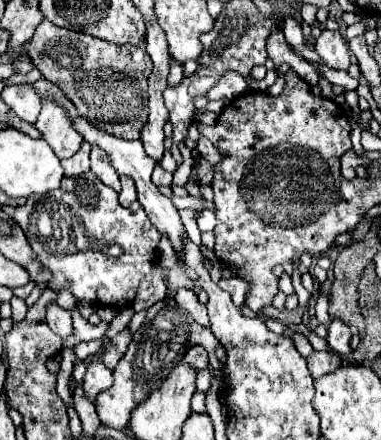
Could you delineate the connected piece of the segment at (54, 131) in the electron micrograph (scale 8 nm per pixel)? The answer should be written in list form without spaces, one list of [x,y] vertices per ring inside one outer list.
[[[42,99],[42,111],[36,121],[42,139],[54,149],[58,159],[72,157],[82,145],[82,135],[72,127],[66,111],[48,99]]]

